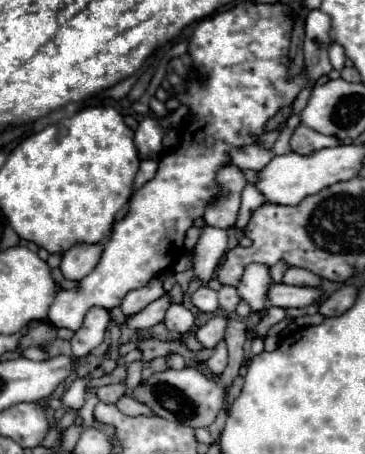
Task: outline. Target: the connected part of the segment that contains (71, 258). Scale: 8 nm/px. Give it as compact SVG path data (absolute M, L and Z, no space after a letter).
M103 242L99 244L73 244L61 260L61 272L67 280L85 278L99 262L103 252Z

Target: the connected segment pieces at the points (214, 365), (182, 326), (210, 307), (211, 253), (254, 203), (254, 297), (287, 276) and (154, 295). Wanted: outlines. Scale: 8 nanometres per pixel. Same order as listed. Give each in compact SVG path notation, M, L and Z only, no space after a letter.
M219 342L215 346L215 354L203 362L203 368L207 368L213 374L221 374L227 368L227 346L225 346L225 342Z
M171 304L167 314L165 314L165 320L163 324L173 330L173 332L179 332L179 334L185 334L191 330L191 326L195 324L195 316L191 310L187 310L183 304Z
M201 286L197 292L191 294L191 302L193 306L197 306L201 312L217 312L219 304L217 304L217 292L207 288L207 286Z
M205 224L201 228L201 236L199 236L195 248L185 254L189 254L193 258L195 276L199 276L203 280L203 284L207 284L225 252L227 252L227 230Z
M247 184L245 190L243 190L243 194L241 194L241 208L239 208L239 216L237 216L235 226L243 230L243 228L247 226L247 222L249 222L251 214L253 214L263 202L265 202L263 194L259 194L253 184Z
M249 264L237 284L237 292L243 300L249 302L253 312L263 312L267 308L267 286L271 286L269 266Z
M287 268L285 274L283 274L283 284L291 284L291 286L319 286L321 284L321 278L305 268Z
M169 270L157 274L147 286L137 288L137 290L131 290L131 292L123 298L123 302L121 302L121 308L123 308L125 316L137 314L137 312L143 310L147 304L151 304L153 300L161 298L161 296L165 294L165 290L163 290L163 280L165 280L167 276L169 276Z

